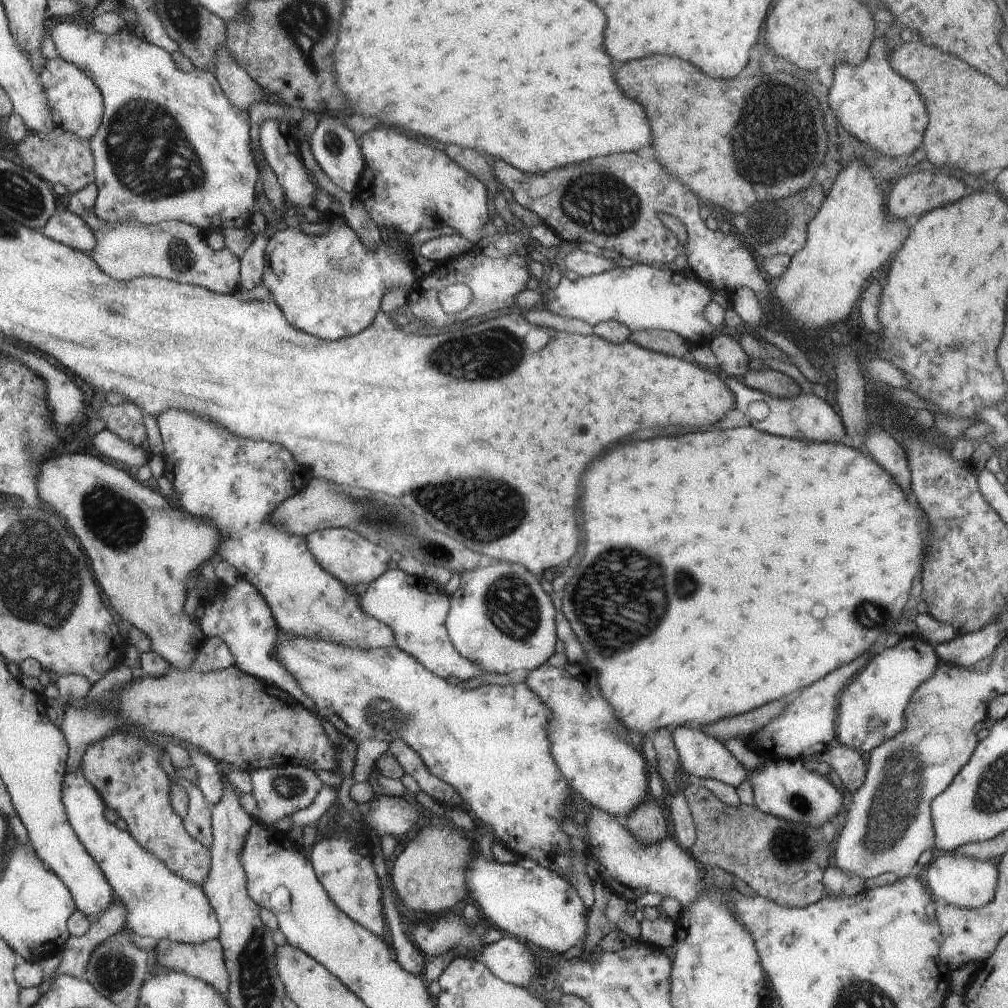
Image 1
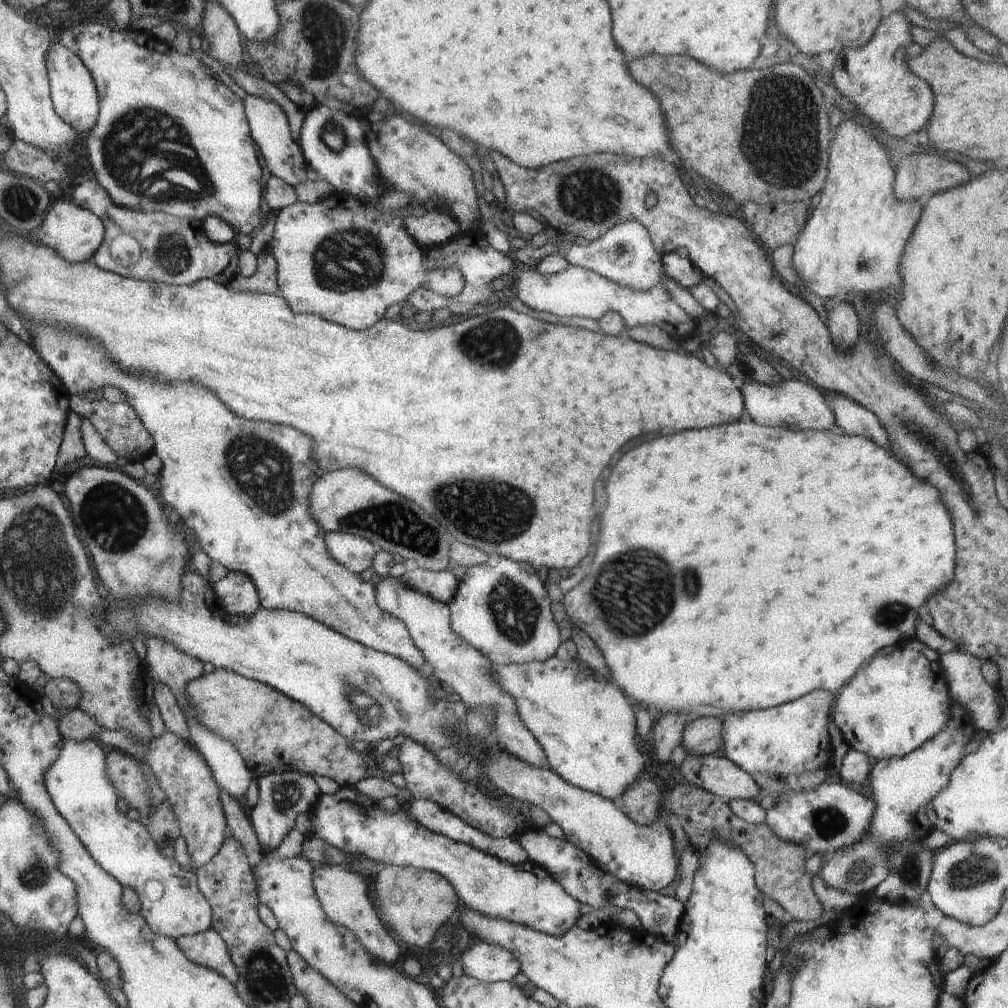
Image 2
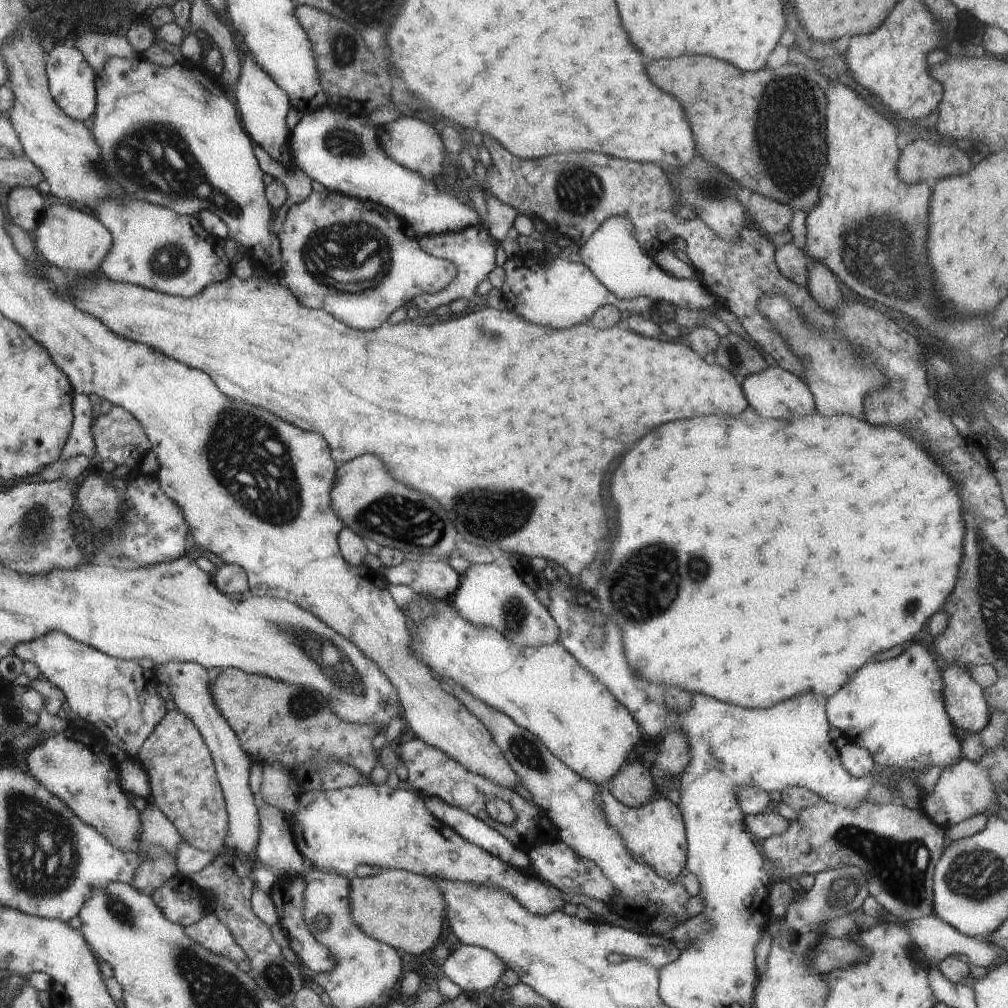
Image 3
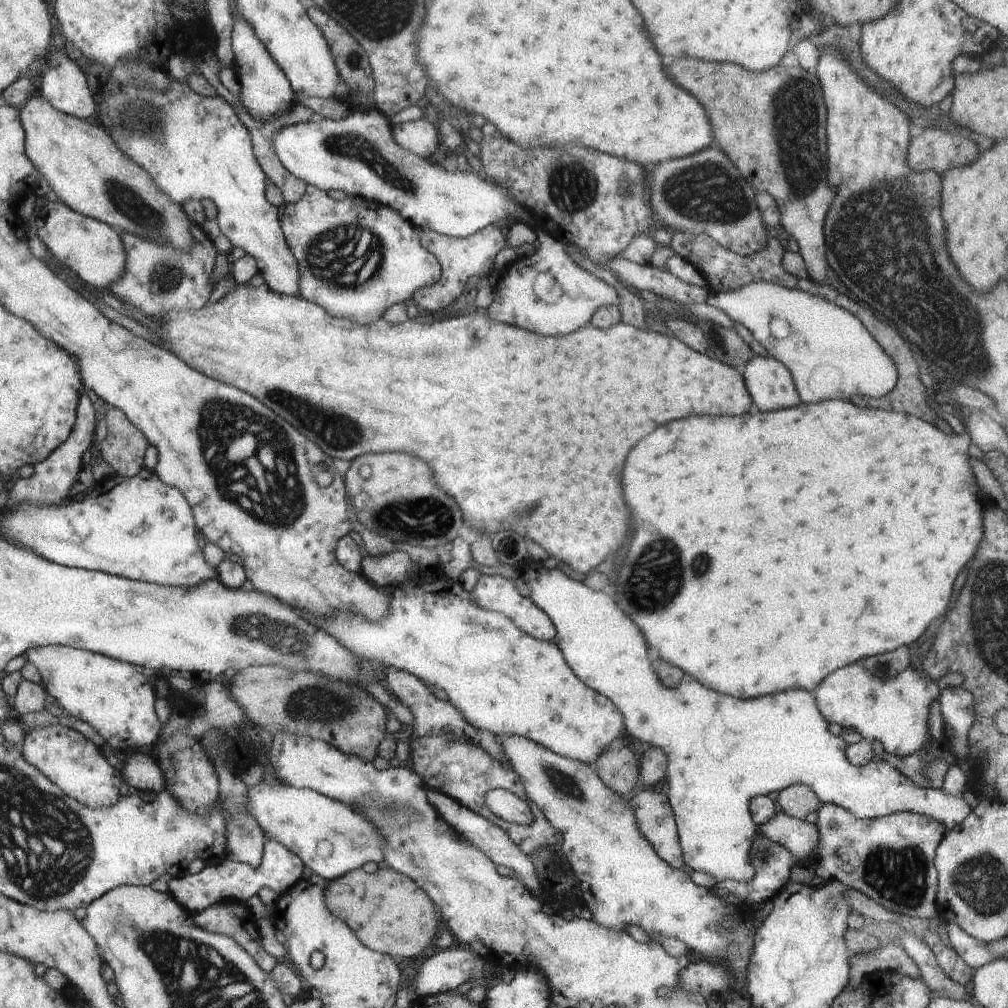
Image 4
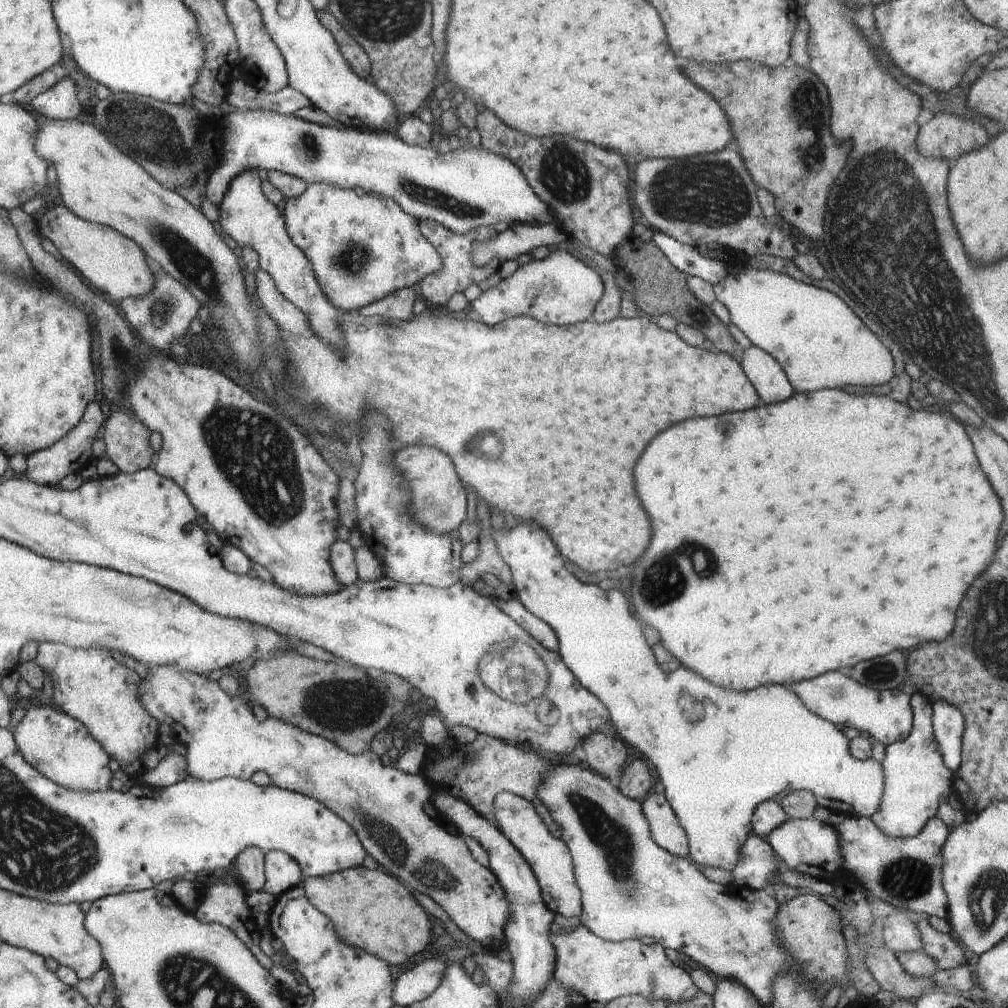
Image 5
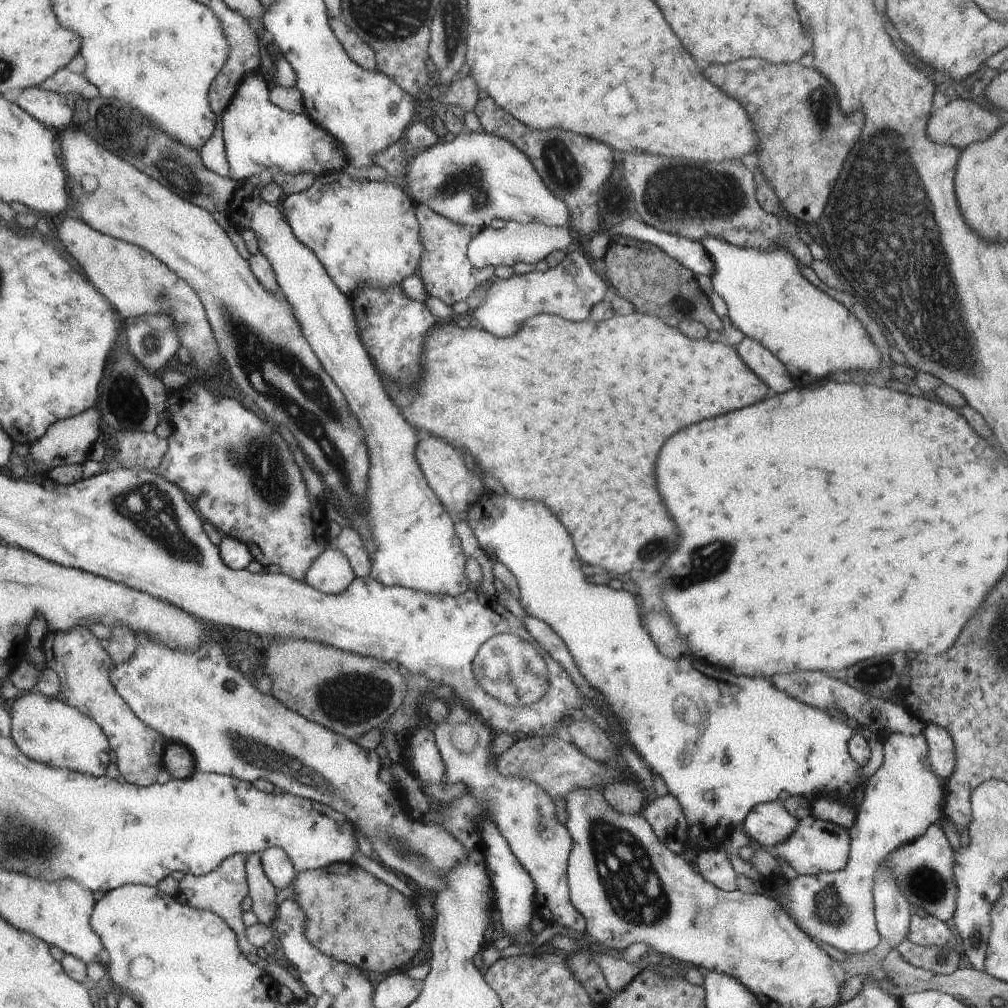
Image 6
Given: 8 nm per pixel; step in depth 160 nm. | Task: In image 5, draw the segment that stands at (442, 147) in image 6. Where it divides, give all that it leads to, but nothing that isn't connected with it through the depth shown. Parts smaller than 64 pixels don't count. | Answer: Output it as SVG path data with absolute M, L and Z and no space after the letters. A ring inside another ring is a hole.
M246 109L223 115L219 120L222 128L223 148L217 166L210 172L205 186L205 197L217 207L227 191L227 184L239 172L246 169L266 168L280 171L310 183L337 185L341 189L362 188L366 193L376 193L397 202L406 214L421 221L431 220L456 234L466 234L470 229L493 226L497 222L545 225L556 222L552 212L534 194L522 171L507 158L495 155L478 146L463 146L448 156L442 156L432 147L406 144L400 137L388 131L371 131L356 127L327 127L293 115L281 115L272 111Z

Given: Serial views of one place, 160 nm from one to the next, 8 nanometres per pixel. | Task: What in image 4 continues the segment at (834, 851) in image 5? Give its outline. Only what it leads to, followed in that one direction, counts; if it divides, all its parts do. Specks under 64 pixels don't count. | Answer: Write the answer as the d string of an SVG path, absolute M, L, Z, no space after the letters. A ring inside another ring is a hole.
M781 811L758 825L757 830L760 830L764 837L781 844L803 865L814 858L813 852L819 841L819 832L814 823L795 819Z

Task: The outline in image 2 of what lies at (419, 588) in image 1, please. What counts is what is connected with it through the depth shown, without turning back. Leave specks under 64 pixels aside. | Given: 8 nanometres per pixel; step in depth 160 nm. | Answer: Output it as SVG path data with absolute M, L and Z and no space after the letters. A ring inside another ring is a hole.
M390 576L384 577L384 580L375 586L375 599L384 612L406 625L414 646L422 653L427 670L440 682L452 686L463 705L471 709L488 705L495 712L493 731L508 754L533 767L550 769L542 745L522 722L513 696L495 679L491 671L491 662L451 631L449 603L436 600Z

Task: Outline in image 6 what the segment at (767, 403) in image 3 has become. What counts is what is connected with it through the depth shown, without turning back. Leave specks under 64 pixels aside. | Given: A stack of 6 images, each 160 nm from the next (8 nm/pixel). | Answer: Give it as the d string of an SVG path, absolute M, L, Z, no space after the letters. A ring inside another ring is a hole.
M744 337L744 340L741 340L738 348L736 348L736 352L742 362L770 390L774 390L778 395L788 392L796 386L795 381L782 364L782 361L778 360L777 356L774 356L767 348L764 348L762 344L754 339Z

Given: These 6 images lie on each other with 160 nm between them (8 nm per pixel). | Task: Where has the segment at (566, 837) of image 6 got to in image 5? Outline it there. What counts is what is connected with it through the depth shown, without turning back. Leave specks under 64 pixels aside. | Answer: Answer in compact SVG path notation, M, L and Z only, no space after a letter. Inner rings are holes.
M500 791L495 796L493 804L494 814L499 824L498 828L522 853L526 862L531 866L546 906L554 914L562 914L566 918L579 917L582 914L581 890L575 881L573 858L564 841L552 836L552 833L538 816L534 805L524 797L510 791Z

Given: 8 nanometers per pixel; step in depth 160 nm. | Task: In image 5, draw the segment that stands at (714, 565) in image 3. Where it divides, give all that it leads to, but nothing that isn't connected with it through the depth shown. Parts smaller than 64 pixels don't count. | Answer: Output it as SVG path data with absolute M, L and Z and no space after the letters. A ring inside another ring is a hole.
M822 389L810 394L795 392L786 402L778 401L748 409L746 412L684 420L660 432L642 452L634 468L634 488L638 492L640 504L646 506L646 514L652 524L650 544L646 552L636 560L636 570L632 578L630 600L634 612L648 626L658 630L664 648L687 669L693 670L716 686L735 691L754 690L768 683L788 687L830 671L847 671L860 660L864 662L876 656L886 656L894 650L910 650L918 644L940 642L954 628L956 608L966 592L966 586L970 586L972 580L980 576L991 563L992 555L995 555L996 546L999 545L996 544L998 530L1004 518L1000 499L976 458L972 441L963 424L944 414L948 412L944 410L934 414L924 409L910 410L908 405L896 404L888 397L848 396L841 389Z

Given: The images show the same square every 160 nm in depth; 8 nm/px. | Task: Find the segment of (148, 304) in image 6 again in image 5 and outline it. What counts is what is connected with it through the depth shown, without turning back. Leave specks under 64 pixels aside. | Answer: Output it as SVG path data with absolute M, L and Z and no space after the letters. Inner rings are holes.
M66 205L53 207L46 212L40 210L32 217L41 236L48 238L58 248L65 261L80 271L93 288L110 294L116 302L126 297L144 296L153 287L153 264L133 240L113 228L82 220Z

